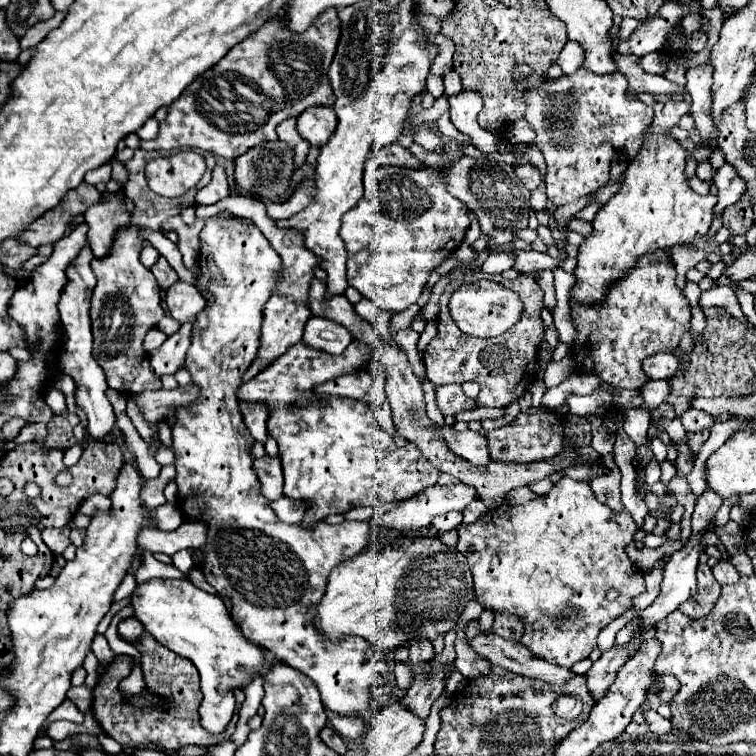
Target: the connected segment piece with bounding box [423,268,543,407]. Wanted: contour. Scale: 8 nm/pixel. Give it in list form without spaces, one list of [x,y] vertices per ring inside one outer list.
[[[478,268],[478,279],[489,279],[497,283],[505,283],[505,287],[513,289],[521,295],[525,303],[523,319],[513,327],[509,333],[495,337],[495,339],[477,339],[469,337],[453,323],[449,317],[449,295],[453,287],[441,295],[441,313],[437,317],[437,335],[429,343],[427,351],[423,353],[423,361],[427,367],[427,379],[433,385],[445,385],[445,383],[465,383],[465,381],[477,381],[481,387],[481,393],[477,397],[481,407],[507,407],[509,403],[523,397],[523,393],[533,383],[533,373],[539,363],[539,349],[543,339],[543,321],[541,321],[541,309],[543,309],[543,291],[537,285],[537,279],[533,273],[521,273],[517,279],[509,281],[502,275],[491,275]]]

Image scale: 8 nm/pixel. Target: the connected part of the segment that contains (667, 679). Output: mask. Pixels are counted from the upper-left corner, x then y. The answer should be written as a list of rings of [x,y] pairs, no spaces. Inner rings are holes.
[[[665,675],[663,681],[661,681],[661,693],[657,693],[657,697],[665,703],[671,701],[671,697],[677,693],[677,687],[679,687],[679,681],[673,677],[673,675]]]

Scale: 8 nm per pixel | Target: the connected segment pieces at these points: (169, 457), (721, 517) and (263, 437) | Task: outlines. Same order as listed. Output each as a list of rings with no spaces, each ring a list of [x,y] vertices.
[[[159,445],[157,453],[155,453],[155,459],[157,459],[159,465],[171,465],[171,463],[175,463],[175,453],[173,453],[171,447]]]
[[[732,497],[731,499],[724,499],[719,510],[716,512],[714,519],[718,527],[723,527],[730,520],[730,510],[737,502],[739,497]]]
[[[241,403],[243,407],[243,419],[245,419],[245,425],[251,429],[251,435],[259,441],[259,443],[267,443],[267,427],[265,427],[265,407],[253,407],[249,403]]]

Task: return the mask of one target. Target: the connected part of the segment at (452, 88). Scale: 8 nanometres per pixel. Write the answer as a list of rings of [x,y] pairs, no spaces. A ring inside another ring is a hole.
[[[449,71],[445,77],[445,95],[457,95],[459,91],[463,91],[463,83],[461,83],[461,75],[455,71]]]

